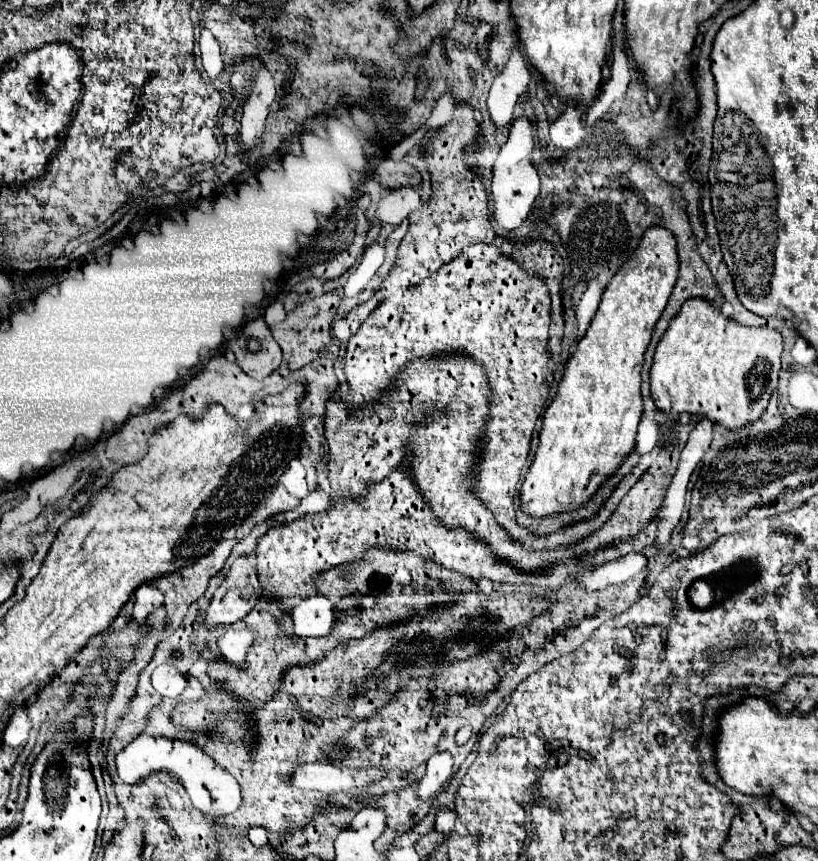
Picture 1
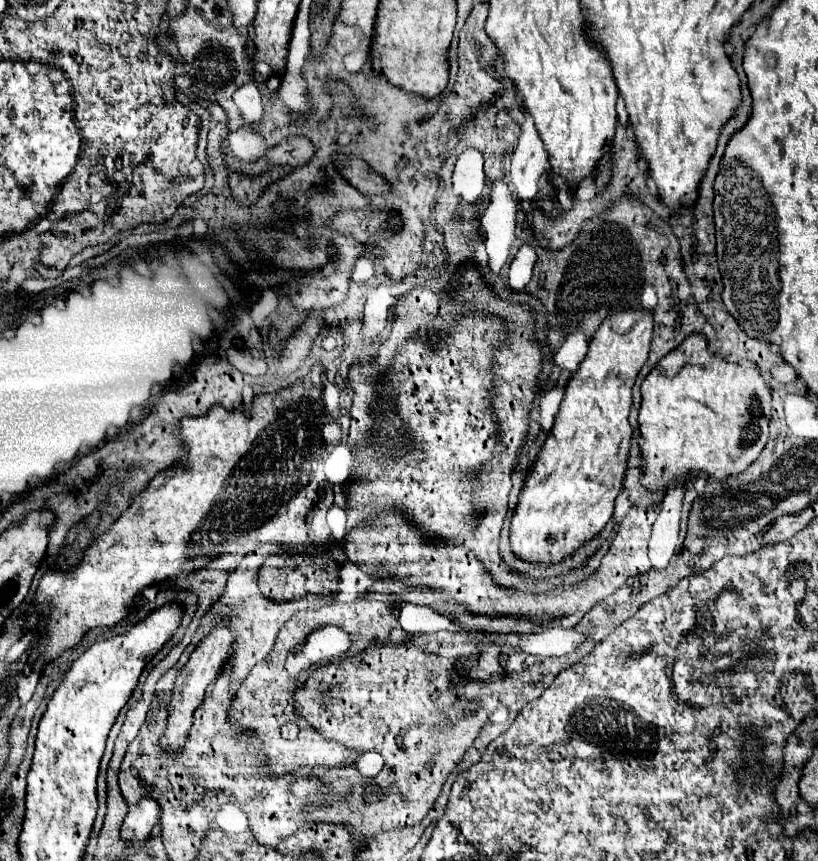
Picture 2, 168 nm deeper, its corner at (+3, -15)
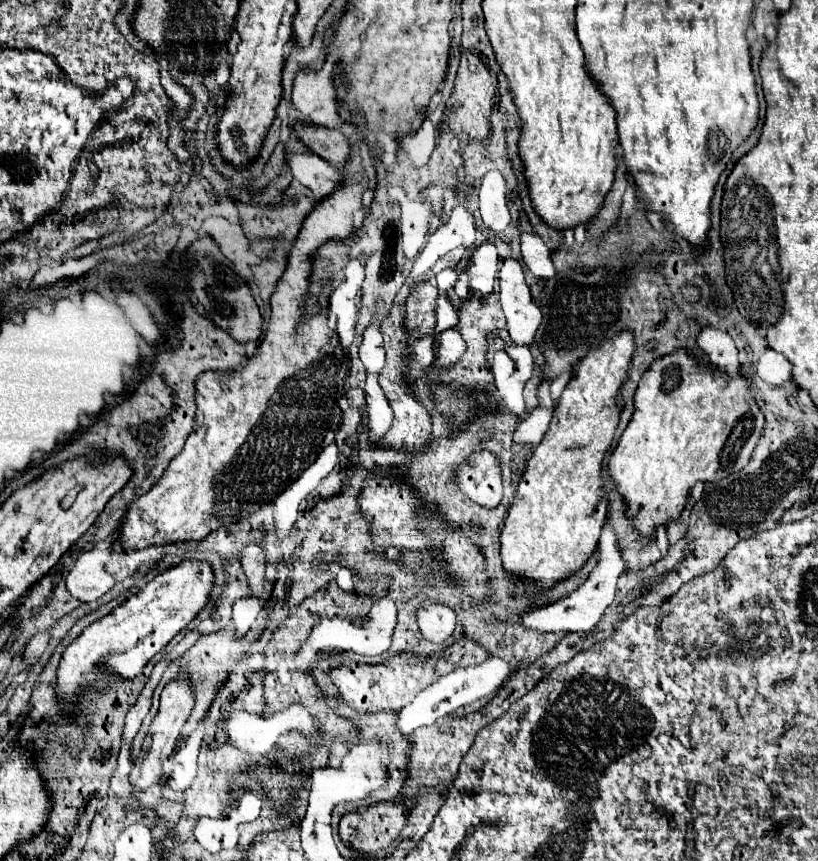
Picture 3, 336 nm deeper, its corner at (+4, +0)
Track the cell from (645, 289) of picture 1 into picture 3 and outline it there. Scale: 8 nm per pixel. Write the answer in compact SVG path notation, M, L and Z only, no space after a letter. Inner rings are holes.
M617 333L609 341L601 343L593 353L589 353L577 365L577 373L563 389L563 395L553 411L551 425L543 441L533 451L533 457L527 461L527 469L517 487L515 499L505 515L501 529L501 559L503 567L515 575L535 579L545 587L551 587L555 581L565 579L595 551L601 535L601 527L607 517L607 495L603 489L603 459L613 443L613 435L619 425L619 405L617 393L627 377L629 361L633 359L633 333Z

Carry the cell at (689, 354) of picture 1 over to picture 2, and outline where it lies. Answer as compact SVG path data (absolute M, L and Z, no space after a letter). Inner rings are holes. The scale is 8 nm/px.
M690 336L678 352L656 364L640 390L640 470L642 484L650 492L666 492L674 480L700 474L714 480L736 476L760 456L768 440L772 394L760 370L714 356L702 336Z

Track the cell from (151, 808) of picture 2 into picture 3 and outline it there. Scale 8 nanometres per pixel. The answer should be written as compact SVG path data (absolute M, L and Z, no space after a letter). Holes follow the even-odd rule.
M181 675L179 679L173 679L169 681L169 685L165 685L165 689L161 691L161 705L159 705L159 711L147 731L147 737L145 737L145 743L141 747L141 753L139 757L135 759L135 765L133 765L133 771L129 775L129 783L133 787L135 793L141 793L145 789L149 789L151 785L159 783L161 777L163 777L163 767L161 763L167 761L177 745L177 739L181 735L181 729L183 725L187 723L187 717L191 715L191 709L195 705L195 693L193 693L193 683L191 681L185 681L185 675Z

